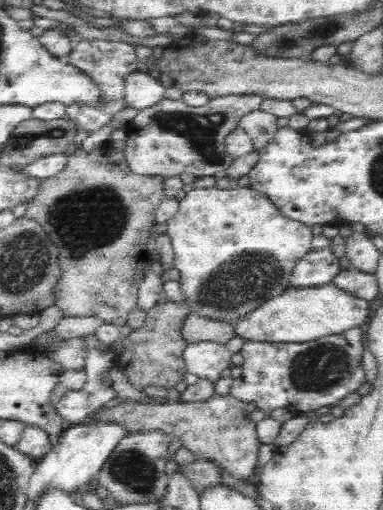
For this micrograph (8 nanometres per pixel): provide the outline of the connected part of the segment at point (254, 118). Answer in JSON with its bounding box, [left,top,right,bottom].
[239,109,277,150]

